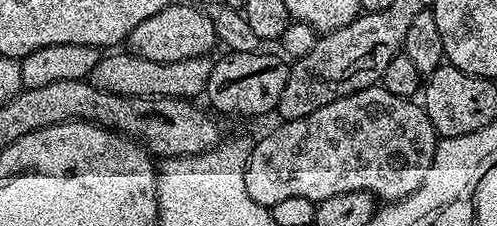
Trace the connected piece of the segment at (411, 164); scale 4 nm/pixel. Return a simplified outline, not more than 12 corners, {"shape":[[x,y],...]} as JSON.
{"shape":[[378,84],[280,123],[249,151],[270,208],[427,177],[424,105]]}

